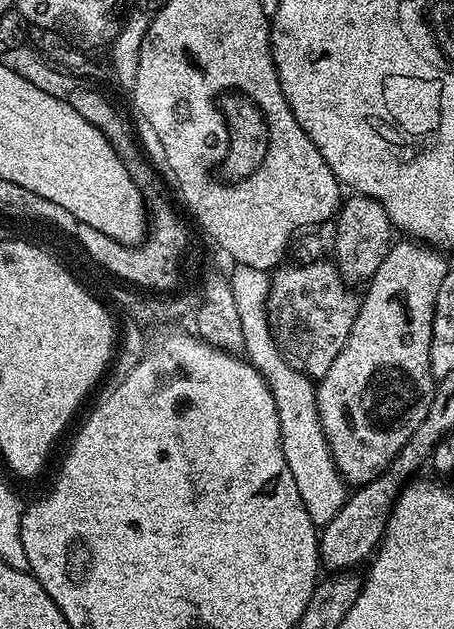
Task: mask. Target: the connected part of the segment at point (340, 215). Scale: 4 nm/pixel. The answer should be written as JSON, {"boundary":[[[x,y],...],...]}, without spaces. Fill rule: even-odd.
{"boundary":[[[350,195],[343,200],[337,214],[335,225],[335,247],[333,260],[336,262],[343,281],[369,282],[374,276],[376,267],[384,263],[384,255],[388,255],[390,246],[396,237],[396,230],[390,224],[388,211],[376,199],[361,195]]]}

